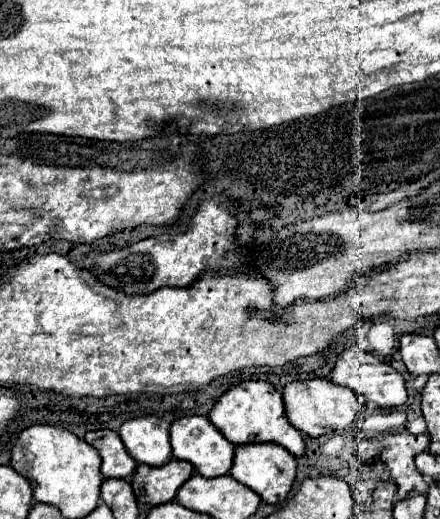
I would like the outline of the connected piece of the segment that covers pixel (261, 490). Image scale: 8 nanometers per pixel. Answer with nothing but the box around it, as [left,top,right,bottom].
[230,443,296,503]

